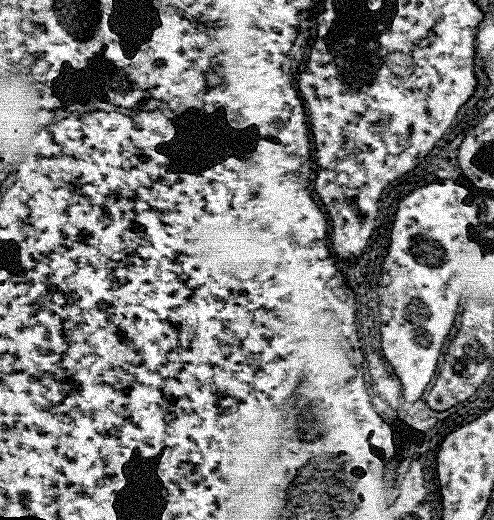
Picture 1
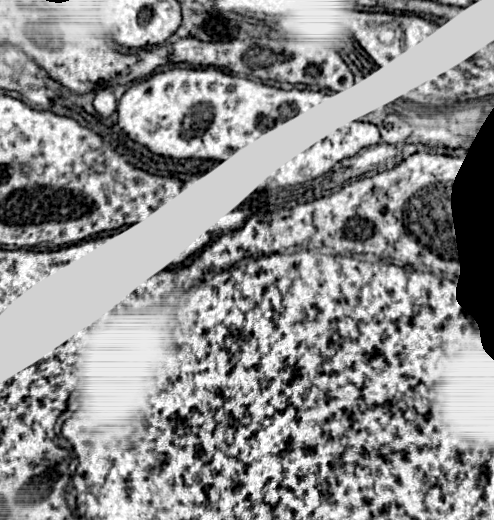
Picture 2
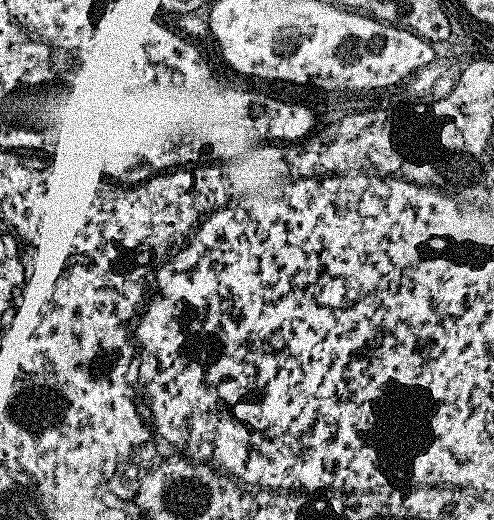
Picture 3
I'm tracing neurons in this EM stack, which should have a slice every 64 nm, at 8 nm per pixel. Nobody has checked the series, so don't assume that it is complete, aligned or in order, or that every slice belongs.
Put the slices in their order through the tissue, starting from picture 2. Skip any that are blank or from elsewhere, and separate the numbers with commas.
2, 1, 3

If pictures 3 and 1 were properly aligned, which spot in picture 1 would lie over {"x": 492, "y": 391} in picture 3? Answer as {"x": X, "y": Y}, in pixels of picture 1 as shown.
{"x": 73, "y": 474}

